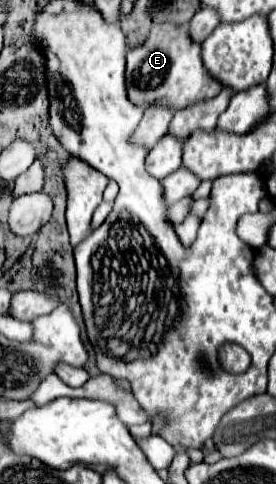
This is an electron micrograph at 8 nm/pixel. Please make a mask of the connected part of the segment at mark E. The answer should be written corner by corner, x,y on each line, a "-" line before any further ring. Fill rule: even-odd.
154,23
146,41
128,51
126,85
128,97
142,107
148,107
152,101
168,101
168,105
176,105
176,109
182,109
192,101
216,97
216,93
220,93
224,87
204,67
200,43
190,37
188,25
176,23

